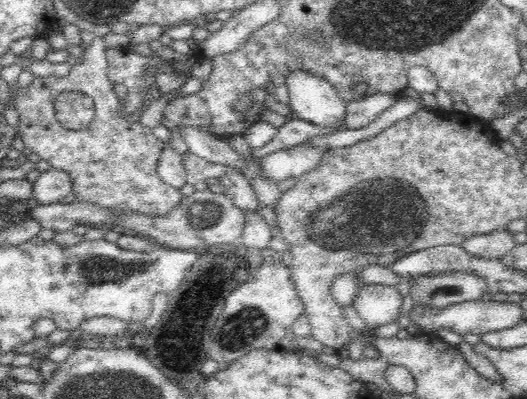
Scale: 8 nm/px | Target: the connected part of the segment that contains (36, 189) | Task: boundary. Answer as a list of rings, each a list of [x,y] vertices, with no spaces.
[[[48,169],[42,172],[32,183],[32,198],[39,204],[62,203],[62,200],[72,191],[72,181],[68,173]]]

